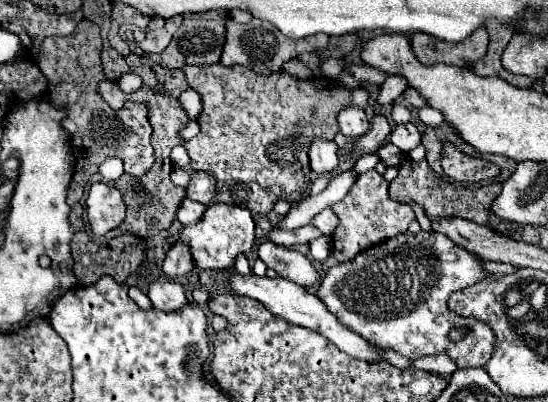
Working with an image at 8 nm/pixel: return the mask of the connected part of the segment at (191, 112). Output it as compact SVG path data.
M188 88L186 92L182 92L180 94L180 102L182 102L182 106L186 108L186 112L188 112L188 116L190 116L190 120L194 118L198 118L198 114L200 114L200 108L202 108L202 100L200 100L200 94L198 92L194 92L192 88Z

